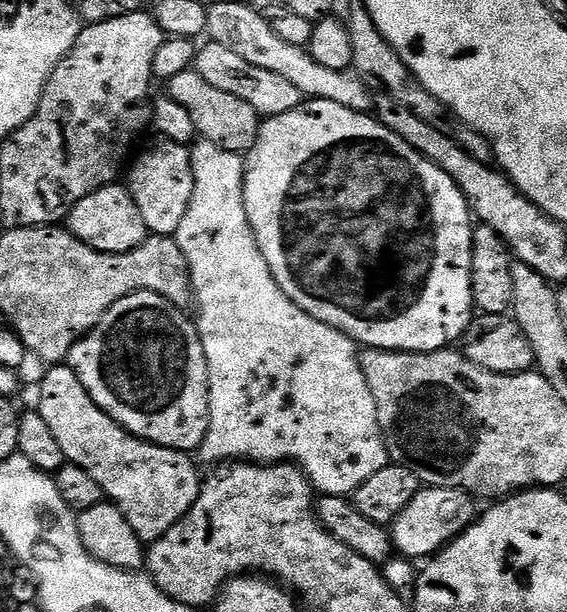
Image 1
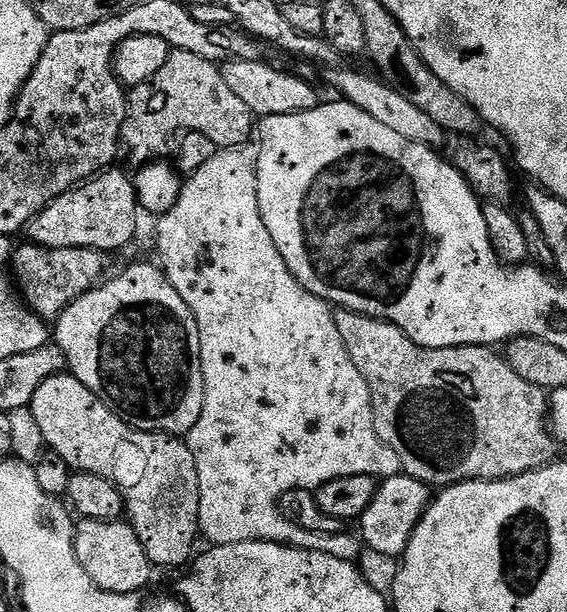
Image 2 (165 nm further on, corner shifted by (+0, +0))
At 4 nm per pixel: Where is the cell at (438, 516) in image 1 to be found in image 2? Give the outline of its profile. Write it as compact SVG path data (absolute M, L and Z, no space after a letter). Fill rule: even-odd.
M385 476L379 481L374 502L360 515L358 527L364 540L380 556L403 557L406 546L430 503L429 485L413 476ZM429 492L429 496L428 496Z

